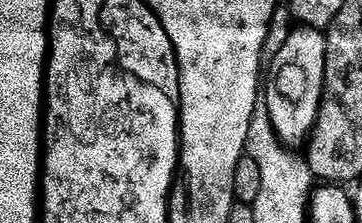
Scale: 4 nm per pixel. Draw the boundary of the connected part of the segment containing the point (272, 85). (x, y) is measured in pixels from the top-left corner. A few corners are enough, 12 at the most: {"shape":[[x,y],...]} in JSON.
{"shape":[[294,27],[268,61],[263,107],[304,145],[325,89],[325,32]]}

